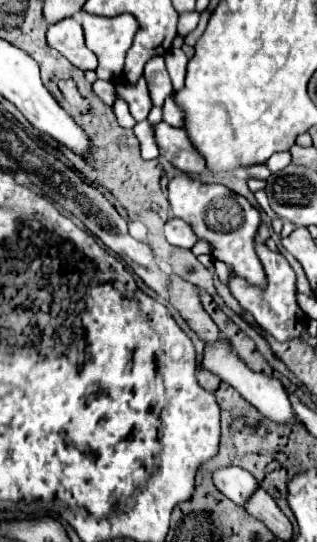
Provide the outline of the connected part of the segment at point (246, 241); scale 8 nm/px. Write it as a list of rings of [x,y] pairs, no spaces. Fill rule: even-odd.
[[[174,176],[168,184],[168,202],[172,206],[172,212],[176,218],[182,218],[186,224],[192,226],[192,230],[196,232],[198,240],[206,240],[212,246],[212,258],[224,262],[232,274],[244,278],[248,284],[264,288],[264,284],[268,284],[268,278],[264,276],[264,266],[260,264],[260,258],[256,256],[256,234],[258,234],[258,226],[260,226],[260,212],[242,196],[234,194],[232,190],[228,190],[226,186],[220,184],[204,184],[200,180],[192,180],[188,176]]]

